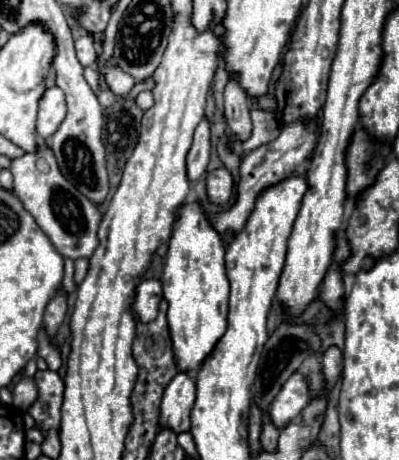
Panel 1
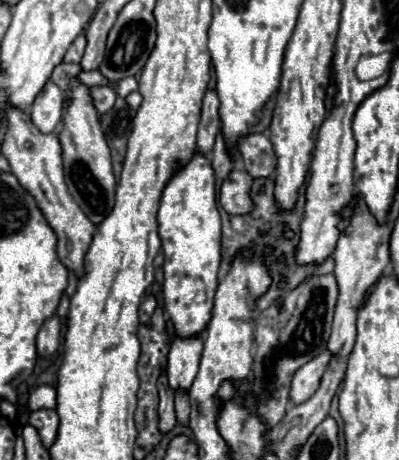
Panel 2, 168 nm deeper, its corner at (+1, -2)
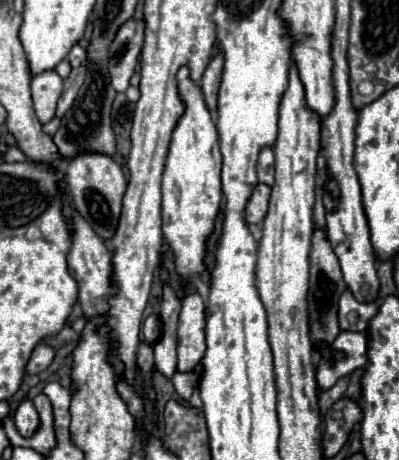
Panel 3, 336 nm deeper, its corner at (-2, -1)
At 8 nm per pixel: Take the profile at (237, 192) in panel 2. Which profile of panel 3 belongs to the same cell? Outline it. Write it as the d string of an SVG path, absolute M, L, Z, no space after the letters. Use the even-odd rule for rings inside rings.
M257 184L247 206L245 206L245 220L249 224L257 224L265 218L267 214L267 204L269 204L269 194L271 194L271 186L267 184Z

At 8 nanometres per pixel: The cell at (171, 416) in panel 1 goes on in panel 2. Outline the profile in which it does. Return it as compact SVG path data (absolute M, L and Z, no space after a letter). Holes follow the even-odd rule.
M202 335L176 337L168 351L168 381L172 389L188 389L196 377L204 339Z

